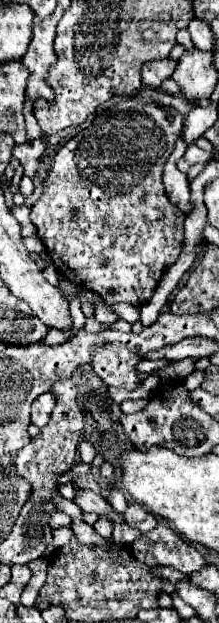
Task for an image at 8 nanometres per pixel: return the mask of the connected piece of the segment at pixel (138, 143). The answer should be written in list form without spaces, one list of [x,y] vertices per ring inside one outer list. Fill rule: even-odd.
[[[121,101],[91,121],[81,133],[69,139],[53,157],[53,167],[43,179],[43,195],[31,209],[31,221],[43,241],[55,269],[71,283],[95,291],[105,303],[143,305],[165,269],[181,253],[185,213],[165,195],[161,175],[163,165],[173,153],[183,123],[167,123],[167,109],[155,103]]]

